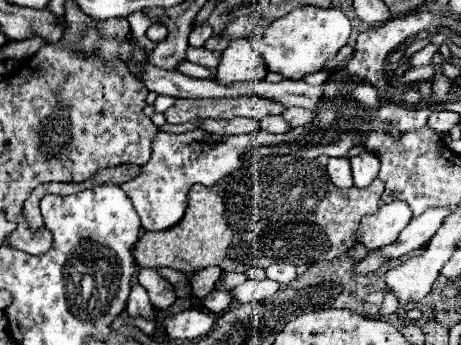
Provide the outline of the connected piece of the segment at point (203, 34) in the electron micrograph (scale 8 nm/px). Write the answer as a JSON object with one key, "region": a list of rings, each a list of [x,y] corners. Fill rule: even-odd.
{"region":[[[208,23],[194,27],[192,33],[190,33],[190,45],[192,45],[192,47],[202,47],[202,45],[212,37],[212,33],[214,33],[214,31],[212,31],[212,27],[210,27]]]}

